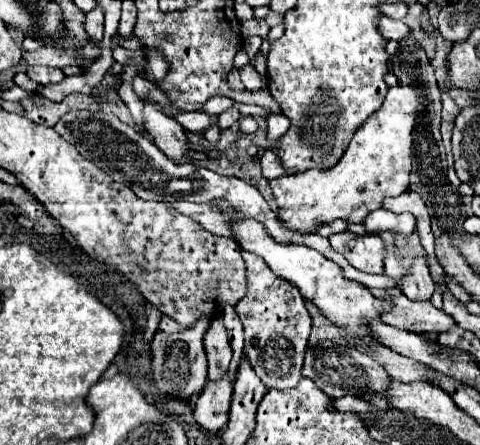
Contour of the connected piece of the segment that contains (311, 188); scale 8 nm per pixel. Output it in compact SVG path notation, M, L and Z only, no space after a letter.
M391 87L381 109L375 111L355 133L351 139L347 151L339 159L337 165L331 169L311 169L297 175L283 175L279 179L271 181L273 195L277 199L279 211L277 215L287 223L287 227L293 227L301 233L311 233L321 223L331 223L335 219L345 219L349 223L361 223L371 211L379 209L387 197L397 197L407 191L409 187L409 173L411 173L411 141L413 141L413 125L417 111L425 109L425 97L419 87Z

